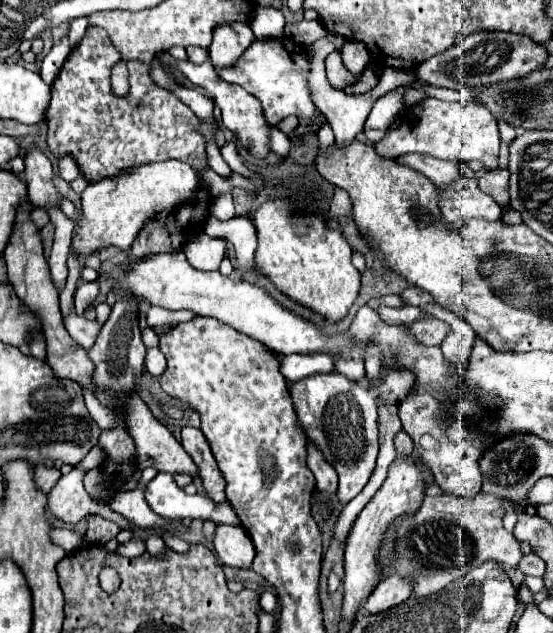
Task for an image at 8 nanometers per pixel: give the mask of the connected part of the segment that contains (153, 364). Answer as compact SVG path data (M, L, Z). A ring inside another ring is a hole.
M150 348L146 354L146 370L152 376L162 376L164 374L164 366L166 366L166 358L158 348Z

